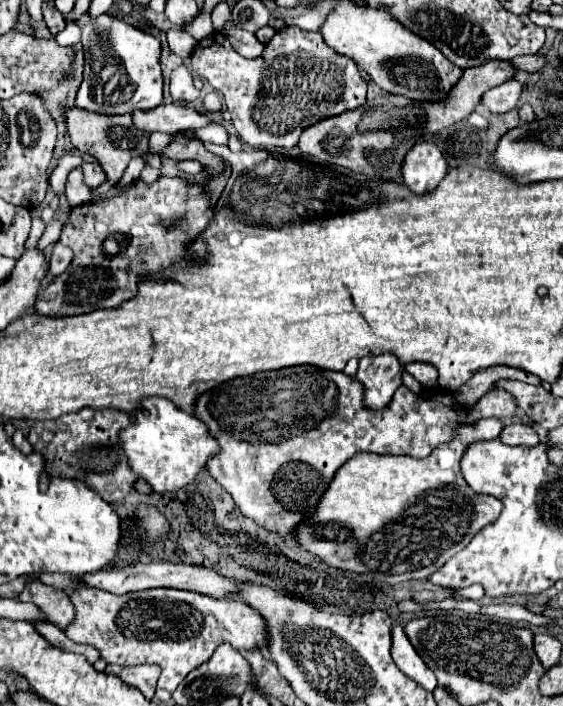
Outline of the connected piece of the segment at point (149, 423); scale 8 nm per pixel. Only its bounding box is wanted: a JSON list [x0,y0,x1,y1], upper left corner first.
[119,397,219,493]

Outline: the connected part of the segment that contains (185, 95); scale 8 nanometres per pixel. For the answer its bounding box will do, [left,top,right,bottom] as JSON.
[171,65,199,103]

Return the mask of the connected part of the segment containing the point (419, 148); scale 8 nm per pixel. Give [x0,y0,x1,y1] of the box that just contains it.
[403,143,447,195]

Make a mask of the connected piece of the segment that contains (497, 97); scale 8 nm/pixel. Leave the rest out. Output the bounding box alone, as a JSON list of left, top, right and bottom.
[481,79,521,113]

